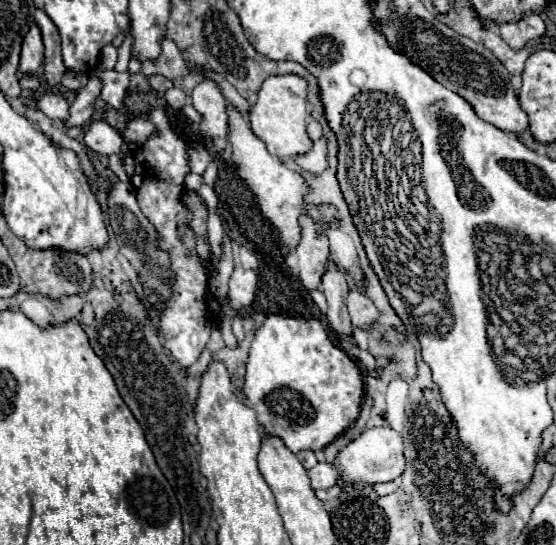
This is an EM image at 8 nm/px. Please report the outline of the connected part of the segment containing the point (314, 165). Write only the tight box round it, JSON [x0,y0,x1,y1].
[296,137,328,173]

